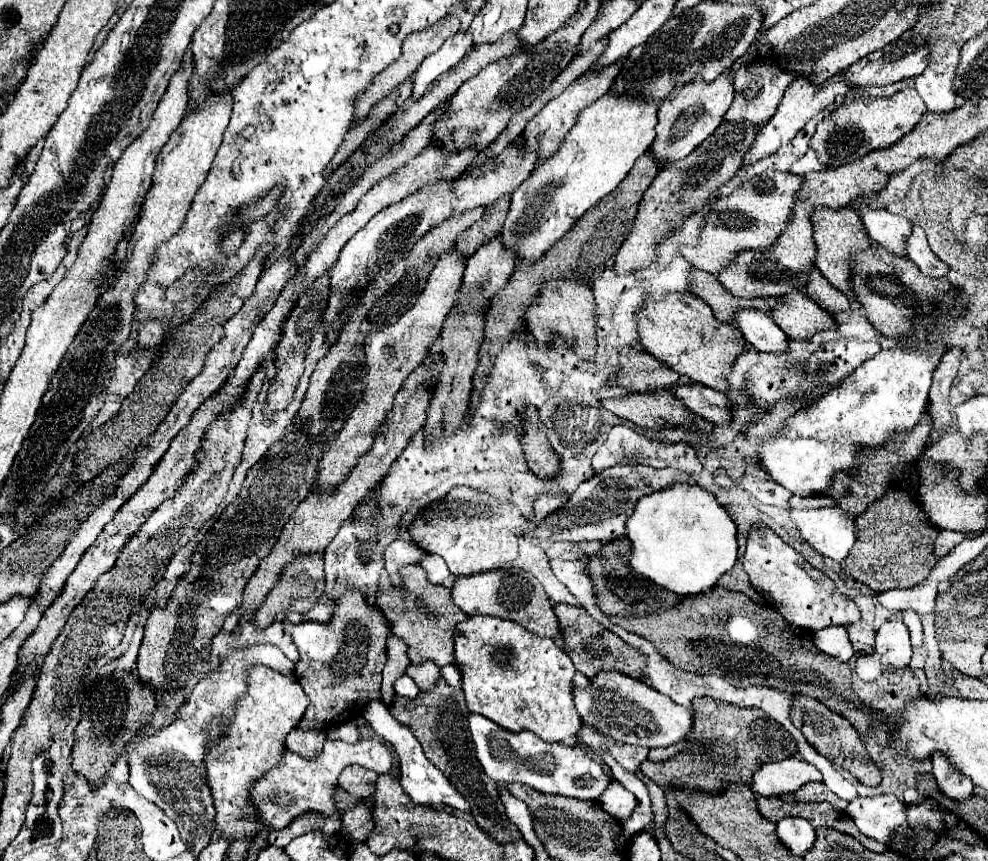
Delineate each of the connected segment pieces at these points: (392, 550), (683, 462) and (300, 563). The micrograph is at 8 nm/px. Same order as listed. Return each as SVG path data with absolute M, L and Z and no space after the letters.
M395 540L387 546L385 550L385 570L389 574L389 580L395 588L403 588L403 580L401 580L401 566L409 566L409 564L419 564L421 558L425 556L425 552L421 552L421 548L417 548L417 544L407 542L407 540Z
M615 426L609 432L607 442L593 456L595 474L605 470L605 468L617 466L617 464L643 464L643 466L651 466L651 468L675 468L675 470L681 470L681 472L691 474L691 476L697 476L703 470L703 464L699 462L695 448L691 448L689 444L685 444L685 442L663 444L659 440L649 440L627 426Z
M313 554L313 556L297 558L293 564L289 564L289 568L285 568L285 572L281 574L281 580L275 584L275 588L269 592L267 600L263 602L263 606L257 610L253 624L259 630L263 630L263 628L267 628L267 626L271 626L275 622L275 616L279 612L285 612L285 610L307 614L315 606L319 596L323 594L323 586L325 586L323 554Z

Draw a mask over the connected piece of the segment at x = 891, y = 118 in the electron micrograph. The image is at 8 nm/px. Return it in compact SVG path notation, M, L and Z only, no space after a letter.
M905 88L889 98L855 98L853 102L835 110L829 118L823 118L817 126L817 132L811 138L811 148L817 152L817 158L827 168L843 166L851 160L859 160L861 156L889 148L891 144L899 142L907 132L913 130L917 120L921 120L925 112L925 104L921 96L913 88Z

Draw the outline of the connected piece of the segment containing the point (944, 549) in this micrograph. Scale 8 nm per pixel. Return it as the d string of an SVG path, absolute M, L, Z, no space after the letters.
M945 530L945 532L939 532L937 536L937 542L935 542L935 558L943 558L949 550L953 550L953 546L957 546L967 534L963 532L951 532L951 530Z

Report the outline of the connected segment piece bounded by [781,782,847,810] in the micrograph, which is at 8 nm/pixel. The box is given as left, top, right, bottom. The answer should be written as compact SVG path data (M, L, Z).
M809 782L809 784L801 786L797 792L783 794L781 798L787 802L829 802L837 810L847 808L847 802L841 800L839 796L835 796L823 782Z

